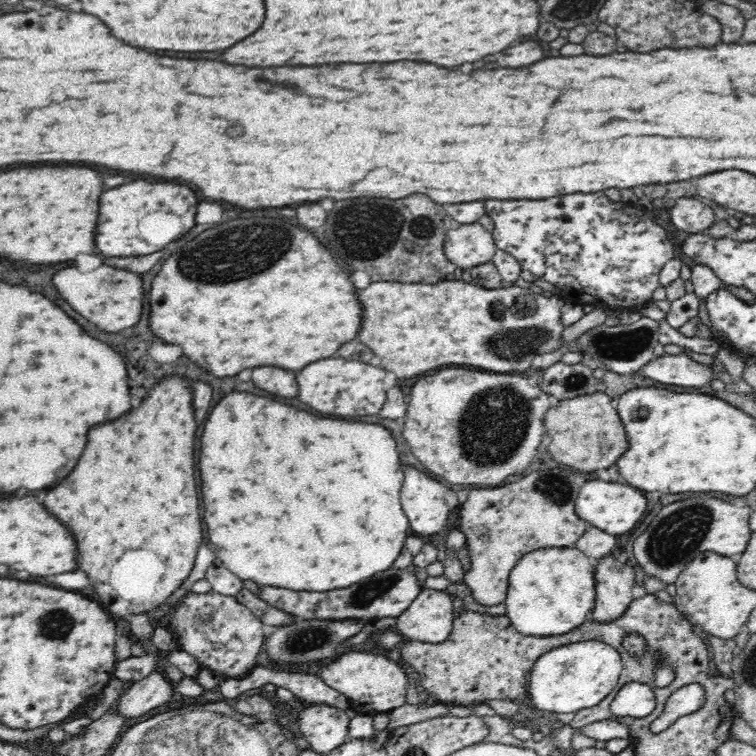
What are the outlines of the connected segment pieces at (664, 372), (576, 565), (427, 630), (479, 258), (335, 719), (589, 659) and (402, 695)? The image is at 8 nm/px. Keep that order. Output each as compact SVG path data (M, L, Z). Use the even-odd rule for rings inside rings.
M664 353L664 355L655 357L637 374L642 374L647 380L652 378L662 384L692 386L692 388L706 386L714 378L714 372L710 366L696 362L684 353L678 355Z
M575 546L546 547L527 552L520 557L520 560L510 571L507 595L504 599L504 604L506 604L505 615L511 620L513 627L524 635L545 637L570 632L590 618L594 608L596 563L597 560L594 557L586 556Z
M424 588L412 604L396 617L395 626L405 640L443 643L451 635L454 615L449 593Z
M478 221L447 230L444 252L462 270L492 261L496 251L493 235Z
M309 704L300 712L298 730L310 744L310 749L327 754L351 740L348 733L350 720L342 709Z
M585 640L546 652L536 660L529 674L527 695L534 708L547 713L572 714L596 706L614 690L622 674L622 662L619 653L609 644Z
M348 652L320 668L320 678L329 687L350 699L349 706L358 715L388 714L406 701L409 672L399 666L396 657L368 652Z

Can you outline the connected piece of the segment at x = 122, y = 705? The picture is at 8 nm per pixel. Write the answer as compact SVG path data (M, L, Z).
M158 667L150 676L134 683L116 701L116 711L128 719L138 718L160 704L166 704L175 692L174 686Z

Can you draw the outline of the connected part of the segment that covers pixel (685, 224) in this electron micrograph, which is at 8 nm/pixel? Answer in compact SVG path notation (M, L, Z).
M678 198L670 210L672 224L687 234L697 234L714 222L714 210L694 198Z

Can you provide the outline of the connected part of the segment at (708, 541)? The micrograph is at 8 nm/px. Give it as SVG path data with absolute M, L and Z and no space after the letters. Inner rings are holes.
M688 498L664 506L648 528L634 540L633 553L646 575L655 576L666 584L675 584L688 562L700 553L716 552L722 556L742 554L751 534L748 518L750 506L735 505L720 498Z

